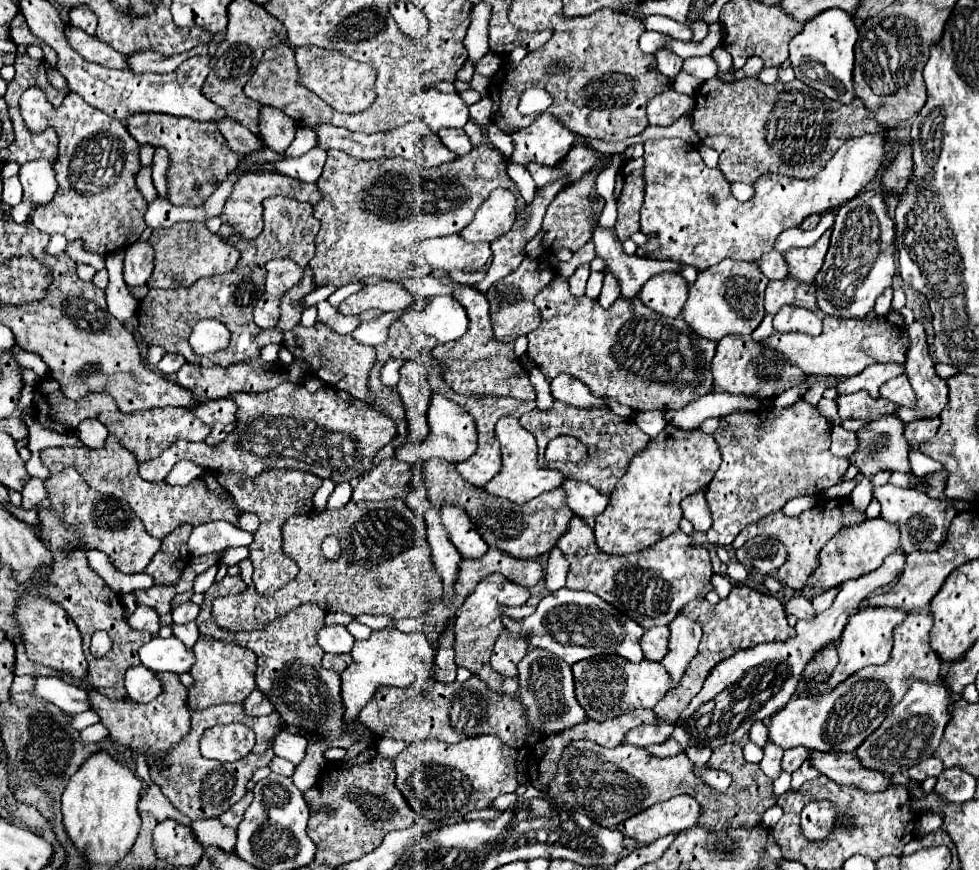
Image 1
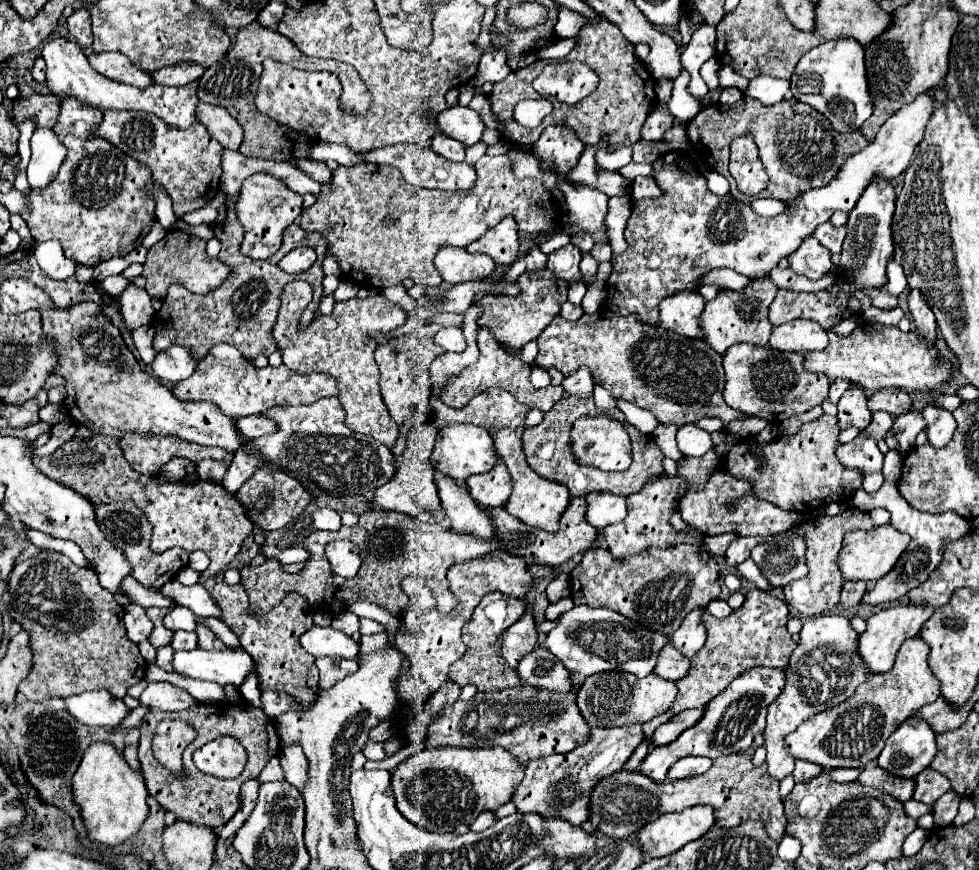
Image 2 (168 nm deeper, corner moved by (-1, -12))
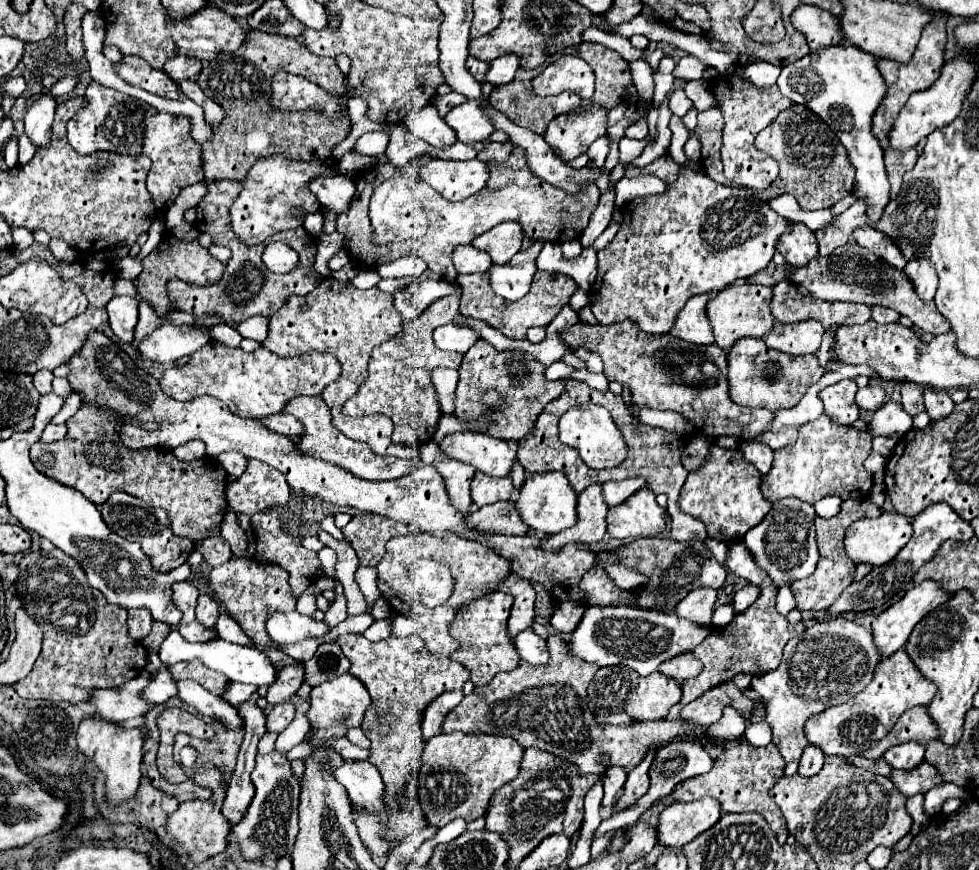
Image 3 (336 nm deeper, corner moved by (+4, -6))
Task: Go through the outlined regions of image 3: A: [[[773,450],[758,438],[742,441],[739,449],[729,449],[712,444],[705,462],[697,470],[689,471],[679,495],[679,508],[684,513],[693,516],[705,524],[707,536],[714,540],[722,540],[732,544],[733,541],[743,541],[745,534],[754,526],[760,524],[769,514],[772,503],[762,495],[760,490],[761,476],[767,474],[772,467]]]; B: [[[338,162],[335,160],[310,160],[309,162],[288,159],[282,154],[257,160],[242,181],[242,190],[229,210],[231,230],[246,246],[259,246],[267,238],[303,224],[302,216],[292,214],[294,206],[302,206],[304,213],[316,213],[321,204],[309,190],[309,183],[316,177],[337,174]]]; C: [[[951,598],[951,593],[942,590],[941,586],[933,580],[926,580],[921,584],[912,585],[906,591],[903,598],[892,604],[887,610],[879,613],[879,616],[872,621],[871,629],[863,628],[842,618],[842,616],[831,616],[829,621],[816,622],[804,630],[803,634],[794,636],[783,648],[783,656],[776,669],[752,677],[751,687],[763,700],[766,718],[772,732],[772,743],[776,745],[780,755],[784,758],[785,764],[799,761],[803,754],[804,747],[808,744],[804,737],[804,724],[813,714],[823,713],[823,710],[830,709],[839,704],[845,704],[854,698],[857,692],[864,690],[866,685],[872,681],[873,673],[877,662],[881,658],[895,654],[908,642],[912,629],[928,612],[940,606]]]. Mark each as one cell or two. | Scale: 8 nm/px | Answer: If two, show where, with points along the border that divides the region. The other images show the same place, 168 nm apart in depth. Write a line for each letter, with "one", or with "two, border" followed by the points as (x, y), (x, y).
A: two, border (739, 448), (743, 457), (762, 475)
B: one
C: two, border (871, 629), (871, 639), (881, 657)

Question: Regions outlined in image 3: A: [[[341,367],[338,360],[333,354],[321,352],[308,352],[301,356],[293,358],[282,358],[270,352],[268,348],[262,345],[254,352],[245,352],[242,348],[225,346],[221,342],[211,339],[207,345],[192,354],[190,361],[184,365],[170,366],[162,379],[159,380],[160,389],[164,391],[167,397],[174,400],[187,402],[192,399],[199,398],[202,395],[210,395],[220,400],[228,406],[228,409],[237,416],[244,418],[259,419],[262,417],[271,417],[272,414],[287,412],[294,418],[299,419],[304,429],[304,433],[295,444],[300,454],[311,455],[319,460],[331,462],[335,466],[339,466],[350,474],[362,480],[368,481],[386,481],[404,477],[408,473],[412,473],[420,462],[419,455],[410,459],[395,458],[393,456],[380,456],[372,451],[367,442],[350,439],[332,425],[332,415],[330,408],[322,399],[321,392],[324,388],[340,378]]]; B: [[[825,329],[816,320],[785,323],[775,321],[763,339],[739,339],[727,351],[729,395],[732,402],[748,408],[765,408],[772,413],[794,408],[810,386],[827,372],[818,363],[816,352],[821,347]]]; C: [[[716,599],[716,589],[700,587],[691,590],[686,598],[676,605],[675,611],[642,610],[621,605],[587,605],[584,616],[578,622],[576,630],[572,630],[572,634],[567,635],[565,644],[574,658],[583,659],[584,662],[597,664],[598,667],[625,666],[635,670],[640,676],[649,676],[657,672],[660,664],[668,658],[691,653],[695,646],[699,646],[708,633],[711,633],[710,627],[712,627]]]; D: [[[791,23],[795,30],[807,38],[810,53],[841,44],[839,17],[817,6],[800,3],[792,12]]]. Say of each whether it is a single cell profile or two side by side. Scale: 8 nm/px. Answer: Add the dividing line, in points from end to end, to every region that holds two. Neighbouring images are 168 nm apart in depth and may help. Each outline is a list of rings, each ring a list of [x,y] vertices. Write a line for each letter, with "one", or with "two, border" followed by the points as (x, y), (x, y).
A: two, border (320, 395), (296, 395), (283, 407), (283, 410)
B: two, border (763, 339), (770, 348), (779, 349), (786, 353), (814, 354)
C: two, border (675, 611), (680, 617), (698, 622), (709, 628)
D: one

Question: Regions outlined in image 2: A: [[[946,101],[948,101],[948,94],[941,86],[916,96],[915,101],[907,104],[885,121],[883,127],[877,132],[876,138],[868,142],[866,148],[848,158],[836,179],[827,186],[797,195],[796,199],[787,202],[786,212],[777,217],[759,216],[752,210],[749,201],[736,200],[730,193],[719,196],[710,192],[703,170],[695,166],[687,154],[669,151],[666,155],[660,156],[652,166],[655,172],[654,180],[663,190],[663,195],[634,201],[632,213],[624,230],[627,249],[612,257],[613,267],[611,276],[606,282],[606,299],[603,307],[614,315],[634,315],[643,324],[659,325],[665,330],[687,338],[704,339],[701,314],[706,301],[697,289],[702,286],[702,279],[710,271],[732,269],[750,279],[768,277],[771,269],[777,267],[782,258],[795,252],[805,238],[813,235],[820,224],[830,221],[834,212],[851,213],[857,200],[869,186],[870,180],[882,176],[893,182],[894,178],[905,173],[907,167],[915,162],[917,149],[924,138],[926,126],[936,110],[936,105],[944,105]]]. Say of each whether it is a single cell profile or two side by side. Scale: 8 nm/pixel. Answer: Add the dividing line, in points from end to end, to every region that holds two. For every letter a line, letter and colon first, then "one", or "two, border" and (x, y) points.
A: two, border (696, 291), (681, 290), (668, 295), (658, 305), (658, 324)

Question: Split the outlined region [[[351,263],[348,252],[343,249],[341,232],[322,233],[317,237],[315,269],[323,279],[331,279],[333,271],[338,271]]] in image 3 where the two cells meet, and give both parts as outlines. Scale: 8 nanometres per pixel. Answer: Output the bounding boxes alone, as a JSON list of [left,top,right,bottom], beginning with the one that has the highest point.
[[315,232,343,279],[328,249,351,271]]

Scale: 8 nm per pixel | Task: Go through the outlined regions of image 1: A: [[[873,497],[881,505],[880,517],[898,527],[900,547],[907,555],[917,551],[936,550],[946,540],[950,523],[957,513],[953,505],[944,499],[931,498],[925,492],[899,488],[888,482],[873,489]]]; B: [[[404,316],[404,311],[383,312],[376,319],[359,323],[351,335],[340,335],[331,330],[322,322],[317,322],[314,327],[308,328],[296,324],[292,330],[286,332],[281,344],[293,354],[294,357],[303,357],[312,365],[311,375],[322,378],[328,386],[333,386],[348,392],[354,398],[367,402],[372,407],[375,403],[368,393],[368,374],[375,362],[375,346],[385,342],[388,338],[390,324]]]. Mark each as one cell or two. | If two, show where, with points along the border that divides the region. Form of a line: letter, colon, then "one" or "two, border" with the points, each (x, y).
A: one
B: two, border (350, 336), (364, 346), (374, 347)

